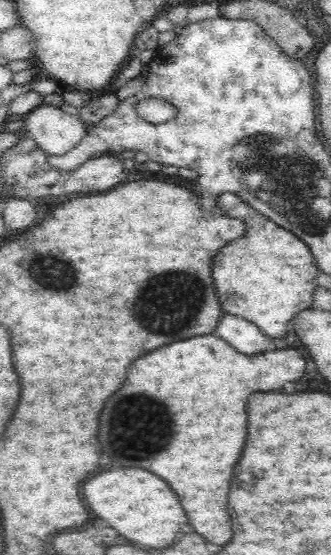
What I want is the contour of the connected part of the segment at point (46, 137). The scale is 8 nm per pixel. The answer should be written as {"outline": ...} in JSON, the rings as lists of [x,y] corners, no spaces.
{"outline":[[[48,106],[26,116],[30,137],[47,156],[61,157],[74,149],[86,132],[81,118]]]}

